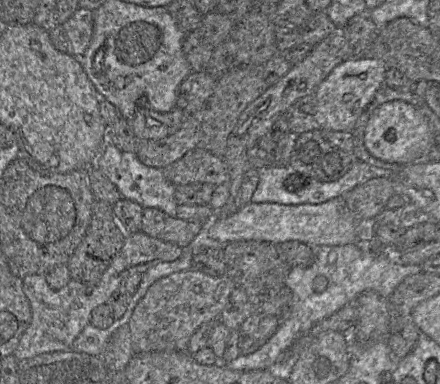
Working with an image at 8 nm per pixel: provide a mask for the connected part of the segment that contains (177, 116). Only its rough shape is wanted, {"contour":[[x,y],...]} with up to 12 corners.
{"contour":[[139,109],[125,120],[143,141],[171,135],[188,115]]}

